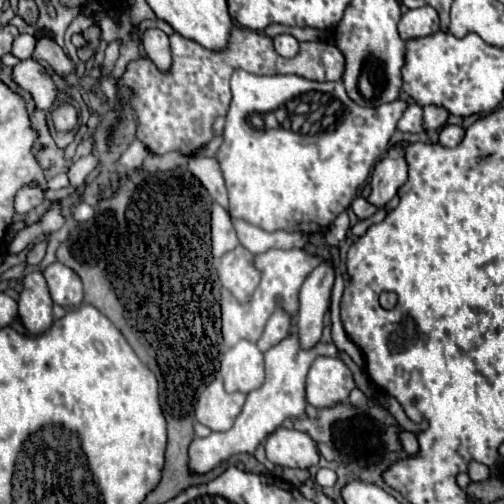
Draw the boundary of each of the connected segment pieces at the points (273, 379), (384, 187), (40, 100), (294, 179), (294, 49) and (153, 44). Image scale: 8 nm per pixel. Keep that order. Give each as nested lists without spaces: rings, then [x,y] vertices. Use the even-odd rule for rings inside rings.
[[[294,332],[294,334],[288,334],[284,340],[280,340],[276,346],[272,346],[268,352],[264,352],[264,360],[266,360],[266,382],[258,388],[258,390],[252,390],[248,396],[246,396],[246,404],[242,408],[242,412],[238,414],[234,426],[226,432],[212,432],[210,436],[206,438],[194,438],[192,444],[190,444],[190,468],[194,472],[208,472],[212,470],[214,466],[218,466],[222,460],[234,456],[234,454],[240,454],[240,452],[248,452],[248,454],[254,454],[256,446],[266,438],[270,436],[286,418],[302,418],[306,414],[306,396],[304,396],[304,380],[306,380],[306,374],[308,374],[308,368],[310,364],[314,362],[314,358],[318,356],[338,356],[338,350],[334,344],[322,344],[318,342],[316,346],[312,348],[302,348],[300,346],[300,336]]]
[[[398,142],[390,146],[386,156],[374,166],[372,170],[372,194],[368,202],[376,204],[378,208],[386,206],[390,198],[396,196],[398,188],[408,180],[408,164],[406,164],[406,148],[408,142]]]
[[[28,58],[28,60],[22,60],[16,68],[14,68],[14,80],[24,88],[28,90],[34,100],[36,100],[36,106],[38,108],[44,108],[44,110],[50,110],[52,104],[56,102],[58,98],[58,88],[52,80],[50,74],[46,74],[44,66],[34,60],[34,58]]]
[[[236,70],[232,74],[230,86],[232,86],[232,104],[226,114],[224,144],[220,146],[216,158],[226,178],[226,188],[230,196],[230,214],[266,232],[278,232],[278,230],[302,232],[302,234],[326,232],[328,226],[334,222],[334,218],[342,214],[350,206],[350,202],[356,198],[358,186],[368,178],[378,156],[388,150],[396,124],[408,108],[408,102],[400,98],[390,104],[382,104],[378,108],[360,108],[348,98],[342,82],[312,82],[300,76],[256,76],[244,70]],[[314,90],[320,90],[322,94],[330,96],[328,100],[336,100],[340,104],[340,112],[336,116],[334,126],[330,126],[324,132],[300,134],[300,132],[284,130],[284,128],[256,130],[248,122],[248,116],[254,112],[258,114],[274,112],[288,100],[302,96],[306,92],[314,92]]]
[[[280,34],[274,38],[274,50],[284,58],[294,58],[298,54],[298,40],[292,34]]]
[[[148,28],[142,34],[142,44],[146,50],[146,56],[160,68],[160,70],[168,70],[172,60],[170,60],[170,44],[168,44],[168,36],[160,30],[160,28]]]

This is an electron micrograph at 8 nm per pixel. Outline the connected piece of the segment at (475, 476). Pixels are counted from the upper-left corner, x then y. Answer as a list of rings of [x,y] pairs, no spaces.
[[[472,462],[472,464],[468,466],[468,474],[470,474],[470,478],[472,478],[472,480],[482,482],[482,480],[488,480],[488,478],[490,478],[490,468],[488,468],[488,466],[484,466],[484,464]]]

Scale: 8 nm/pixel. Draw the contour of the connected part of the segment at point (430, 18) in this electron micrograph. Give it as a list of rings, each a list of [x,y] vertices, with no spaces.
[[[432,6],[408,10],[406,14],[402,14],[402,18],[398,22],[398,32],[400,32],[402,40],[430,36],[438,30],[440,30],[440,18]]]

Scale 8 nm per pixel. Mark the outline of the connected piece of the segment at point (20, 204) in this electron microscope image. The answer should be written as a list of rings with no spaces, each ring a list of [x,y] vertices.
[[[22,188],[16,194],[16,212],[26,214],[34,206],[38,206],[40,202],[42,202],[42,190],[38,190],[38,188]]]

